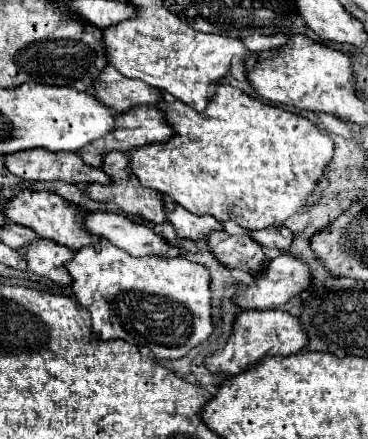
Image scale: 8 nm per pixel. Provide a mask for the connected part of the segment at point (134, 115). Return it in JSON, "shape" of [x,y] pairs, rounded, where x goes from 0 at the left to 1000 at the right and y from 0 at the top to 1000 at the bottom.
{"shape":[[[370,241],[370,246],[353,246],[332,260],[315,260],[310,264],[310,296],[255,323],[245,323],[245,333],[228,333],[217,342],[217,355],[223,364],[239,374],[239,378],[255,378],[255,383],[272,383],[277,374],[277,360],[288,346],[304,346],[304,342],[326,342],[326,346],[348,346],[359,337],[375,337],[375,333],[391,333],[391,328],[418,328],[418,323],[446,323],[451,314],[462,314],[467,305],[467,292],[451,282],[446,273],[446,260],[435,251],[424,251],[424,241]]]}

